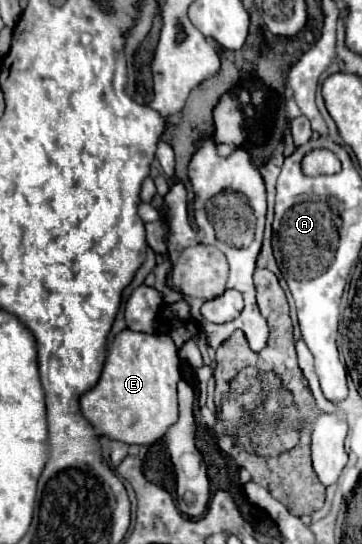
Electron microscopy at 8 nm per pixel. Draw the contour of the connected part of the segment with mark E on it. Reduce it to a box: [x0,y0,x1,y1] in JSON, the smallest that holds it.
[81,328,179,444]

